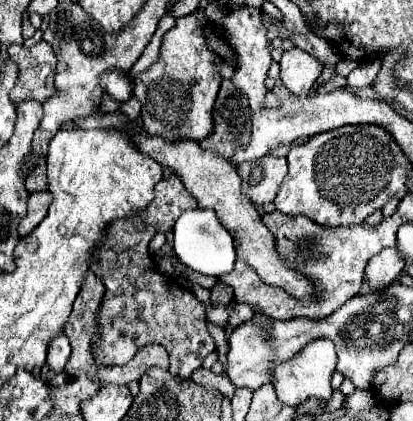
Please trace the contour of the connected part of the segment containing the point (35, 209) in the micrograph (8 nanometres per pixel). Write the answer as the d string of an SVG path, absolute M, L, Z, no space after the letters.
M37 191L37 193L29 195L29 211L17 227L21 237L29 235L29 231L33 231L33 227L37 227L41 223L41 219L45 219L49 203L51 203L51 193L49 191Z

